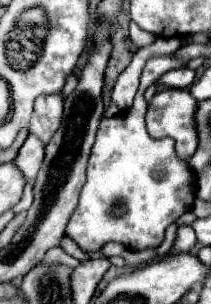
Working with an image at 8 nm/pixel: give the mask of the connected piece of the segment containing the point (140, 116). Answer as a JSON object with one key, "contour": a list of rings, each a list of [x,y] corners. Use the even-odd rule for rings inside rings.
{"contour":[[[174,53],[149,59],[141,73],[139,92],[133,106],[123,114],[101,120],[89,156],[91,164],[95,162],[95,168],[87,168],[87,182],[81,190],[79,206],[65,230],[81,250],[95,252],[111,240],[129,246],[131,252],[157,248],[163,242],[165,228],[181,214],[191,210],[195,200],[195,178],[189,170],[189,164],[177,160],[177,154],[173,152],[173,140],[153,140],[145,130],[147,102],[143,94],[153,82],[175,66],[176,69],[184,67],[185,62],[178,60]],[[117,200],[121,200],[127,208],[125,216],[121,218],[111,216],[111,208]]]}

